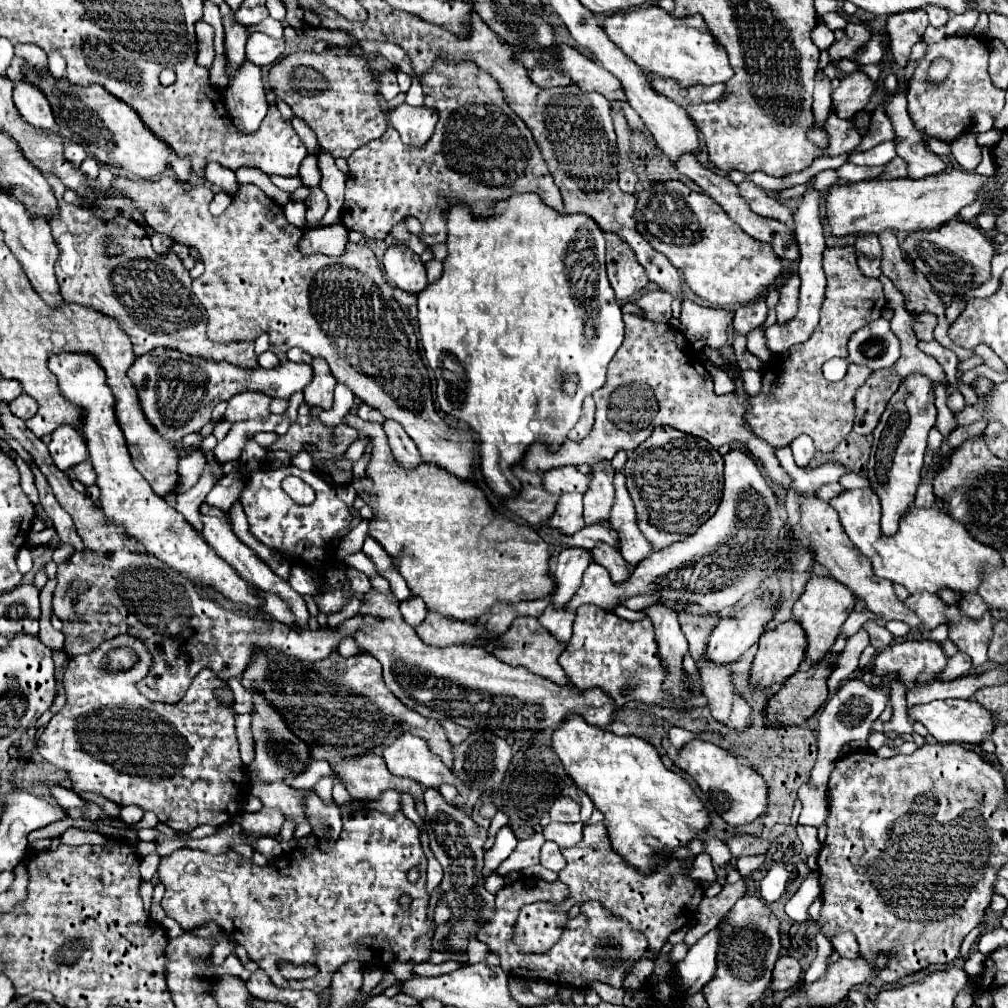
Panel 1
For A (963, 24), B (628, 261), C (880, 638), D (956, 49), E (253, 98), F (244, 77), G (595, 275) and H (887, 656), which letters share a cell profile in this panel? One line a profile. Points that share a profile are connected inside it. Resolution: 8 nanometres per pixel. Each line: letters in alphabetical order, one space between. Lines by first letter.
A
B
C
D
E F
G
H

